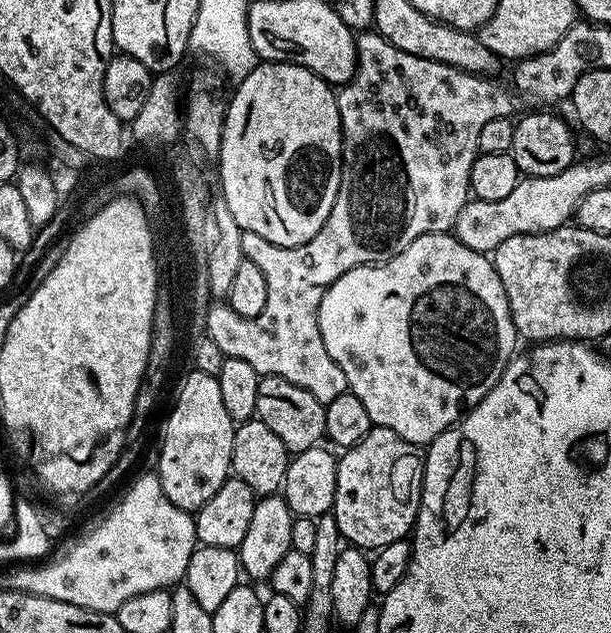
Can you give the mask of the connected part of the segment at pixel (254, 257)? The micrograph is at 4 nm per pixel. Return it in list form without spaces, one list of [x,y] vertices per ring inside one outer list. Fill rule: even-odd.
[[[374,30],[358,33],[355,52],[359,55],[355,63],[355,76],[348,84],[342,85],[338,89],[335,97],[343,127],[343,173],[341,174],[341,186],[337,190],[337,198],[333,202],[333,210],[329,210],[329,218],[325,218],[325,226],[321,226],[321,230],[317,230],[317,234],[313,238],[309,238],[309,242],[293,247],[277,246],[273,242],[267,241],[266,238],[261,238],[261,234],[244,232],[244,257],[249,262],[256,264],[261,270],[261,274],[265,274],[265,286],[268,287],[265,310],[261,310],[261,314],[257,314],[253,318],[245,318],[233,311],[230,304],[226,302],[212,303],[208,310],[206,330],[206,335],[211,336],[213,342],[217,342],[217,346],[221,346],[224,357],[232,356],[241,358],[241,362],[249,362],[249,366],[253,366],[253,370],[257,370],[260,377],[285,378],[285,382],[293,382],[293,386],[301,386],[305,390],[309,390],[309,394],[313,394],[313,398],[317,398],[323,405],[333,402],[333,398],[348,391],[347,379],[341,366],[337,366],[337,362],[333,362],[333,358],[329,358],[329,350],[325,350],[325,342],[321,338],[319,307],[321,298],[325,298],[325,290],[329,290],[329,286],[333,286],[333,282],[337,282],[337,278],[341,278],[341,274],[345,274],[349,270],[360,268],[363,264],[383,264],[387,260],[392,260],[394,256],[401,254],[401,250],[405,250],[405,246],[409,246],[409,242],[421,238],[421,234],[454,229],[457,214],[461,214],[461,210],[467,205],[469,199],[471,167],[475,157],[480,155],[481,129],[487,123],[493,122],[493,118],[510,117],[511,111],[515,108],[514,94],[505,85],[498,84],[498,79],[457,70],[453,66],[433,62],[429,58],[417,58],[417,54],[405,54],[405,50],[397,50],[397,46],[390,44],[386,38]]]

